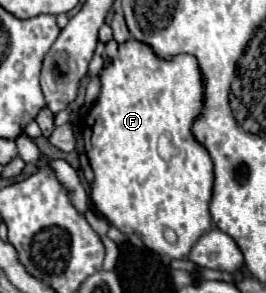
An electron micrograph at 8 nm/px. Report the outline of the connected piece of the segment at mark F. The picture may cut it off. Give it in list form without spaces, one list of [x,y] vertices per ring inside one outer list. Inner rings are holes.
[[[129,39],[119,45],[117,57],[103,65],[99,79],[101,93],[83,117],[83,121],[93,121],[87,141],[87,157],[95,173],[91,185],[93,207],[113,227],[127,235],[137,235],[149,249],[171,259],[185,259],[195,241],[213,225],[209,215],[213,163],[205,145],[191,131],[205,105],[205,83],[199,61],[187,53],[163,59],[147,43]],[[163,137],[169,137],[169,145],[161,145]]]

